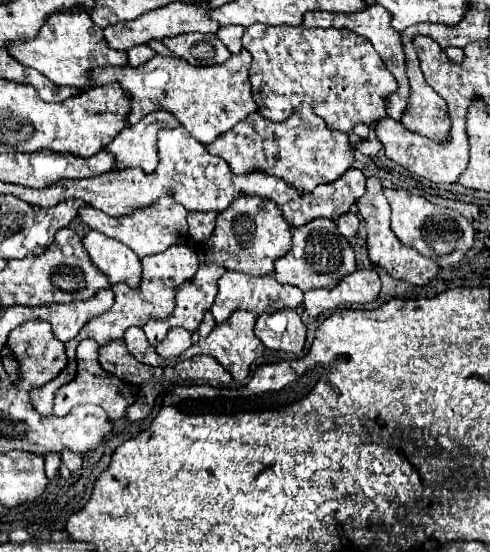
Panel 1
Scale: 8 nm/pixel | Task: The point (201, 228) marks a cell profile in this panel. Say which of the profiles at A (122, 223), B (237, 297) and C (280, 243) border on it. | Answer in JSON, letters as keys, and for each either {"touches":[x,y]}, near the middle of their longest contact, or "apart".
{"A":{"touches":[187,226]},"B":"apart","C":{"touches":[211,232]}}

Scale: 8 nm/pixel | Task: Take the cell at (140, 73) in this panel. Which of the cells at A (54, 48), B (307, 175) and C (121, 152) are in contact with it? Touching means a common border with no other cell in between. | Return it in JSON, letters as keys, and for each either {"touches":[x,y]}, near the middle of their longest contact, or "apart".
{"A":{"touches":[102,66]},"B":{"touches":[232,127]},"C":{"touches":[153,112]}}

